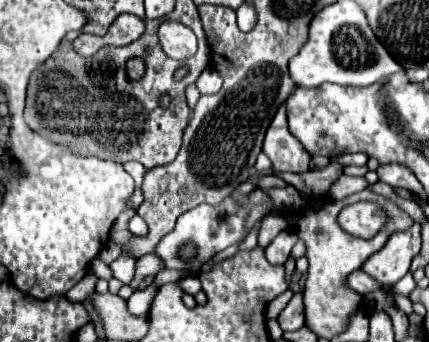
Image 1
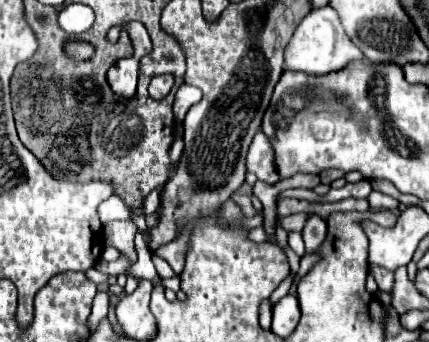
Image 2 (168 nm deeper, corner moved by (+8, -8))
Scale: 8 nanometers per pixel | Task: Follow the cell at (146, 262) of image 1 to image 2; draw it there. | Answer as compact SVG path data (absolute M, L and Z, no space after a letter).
M182 234L178 240L172 240L172 242L168 242L162 248L156 250L158 256L168 260L168 264L174 268L176 274L180 274L182 268L184 268L184 252L186 252L184 244L186 244L186 240L184 240L184 234Z

